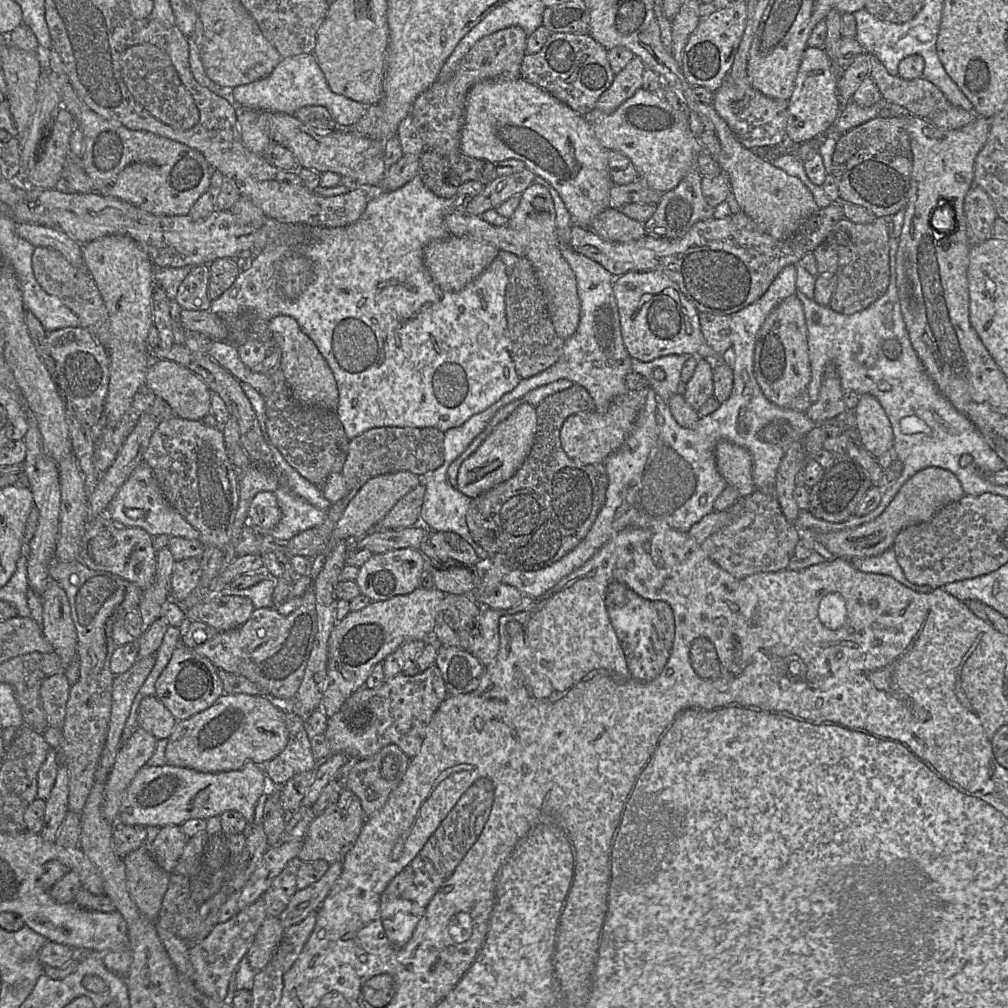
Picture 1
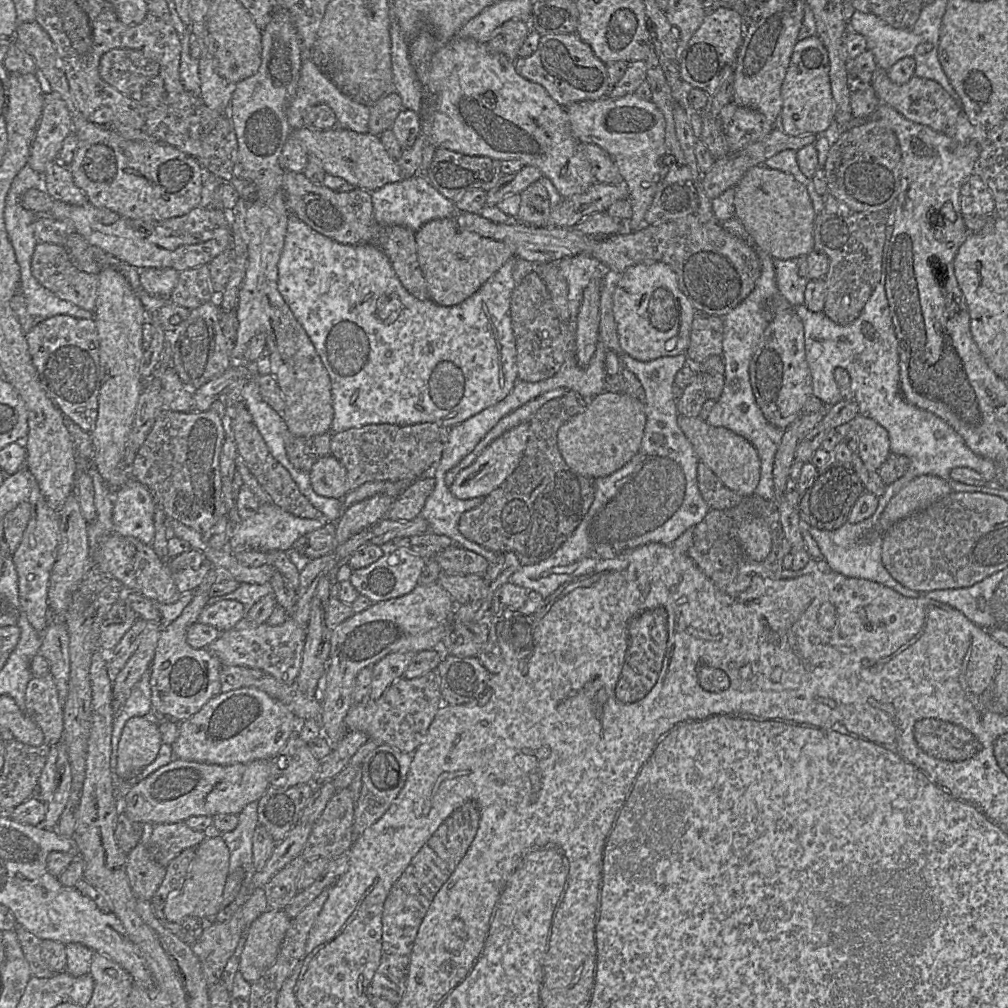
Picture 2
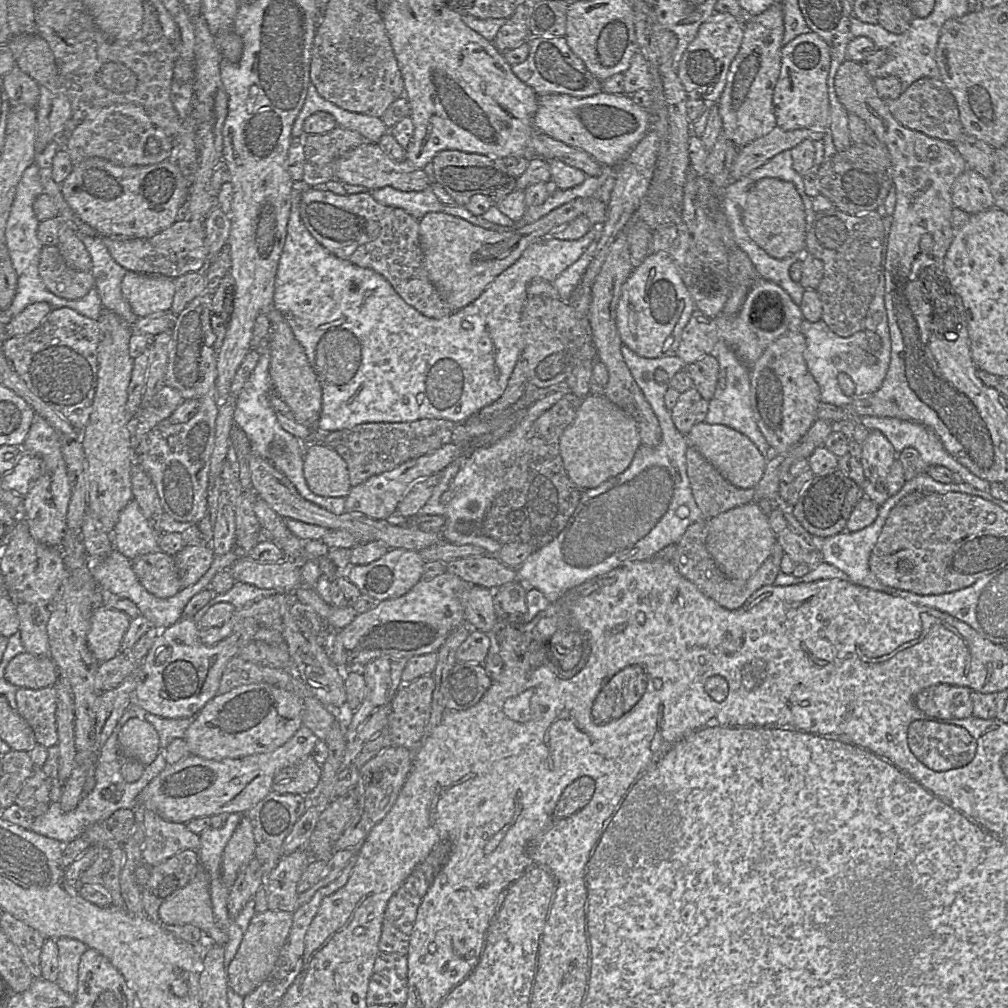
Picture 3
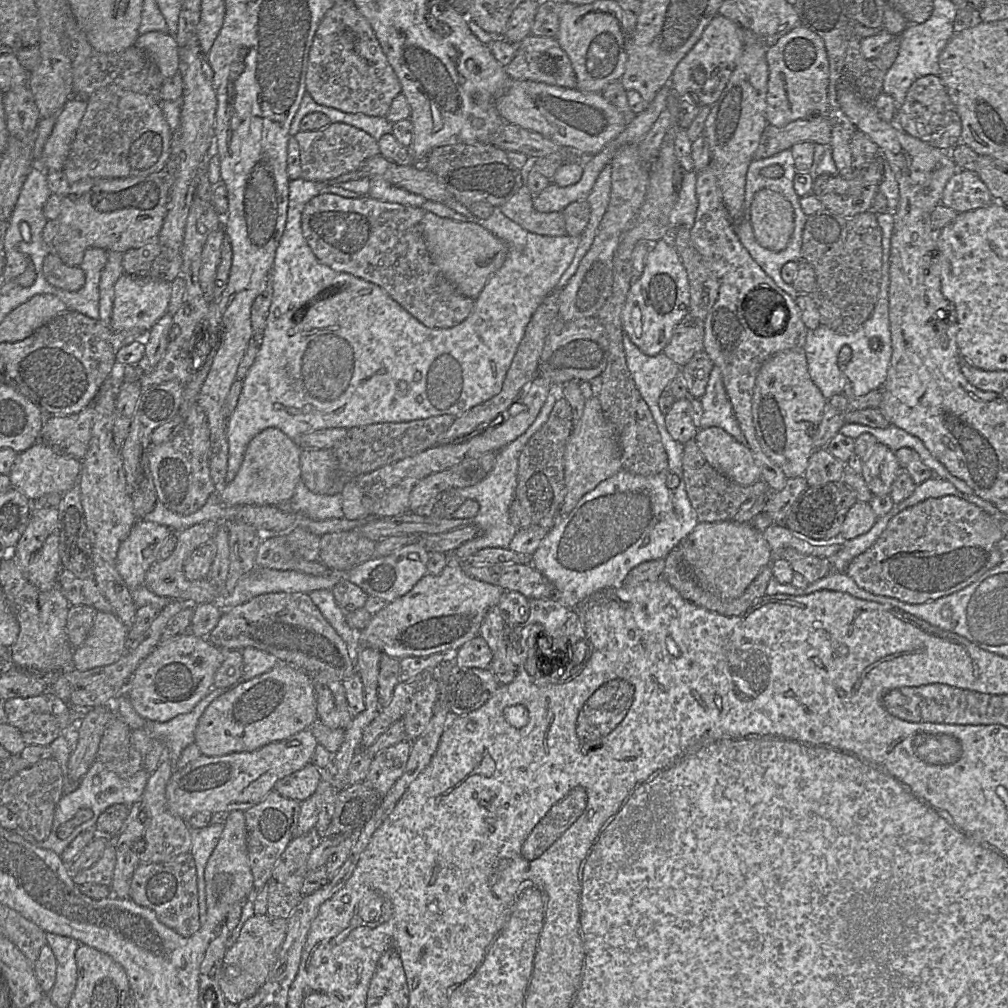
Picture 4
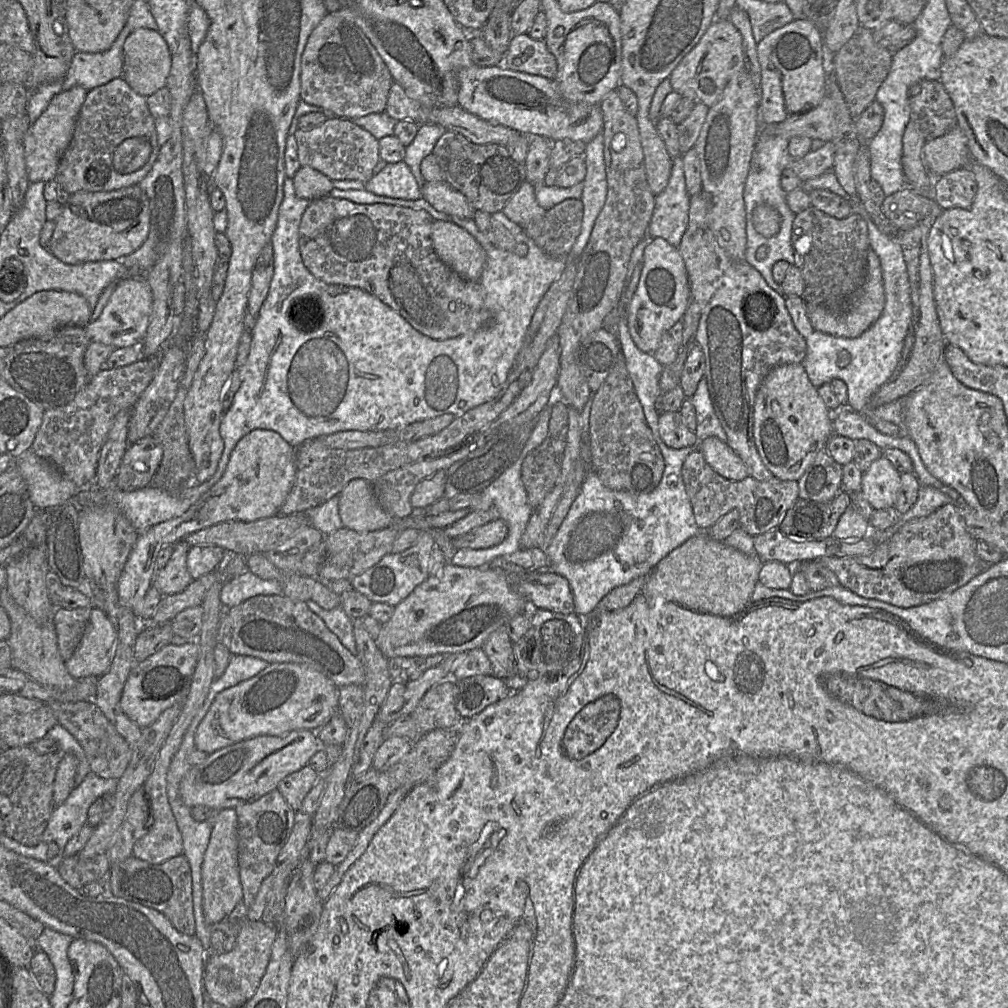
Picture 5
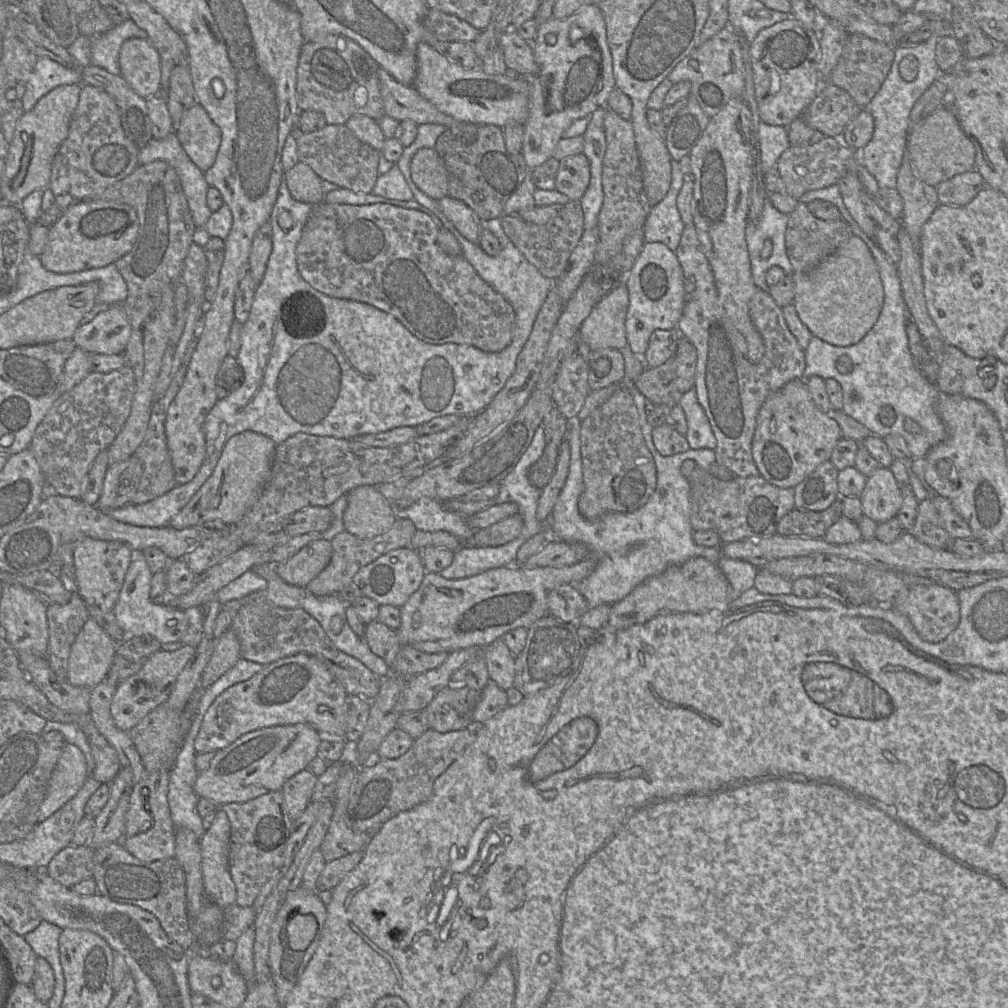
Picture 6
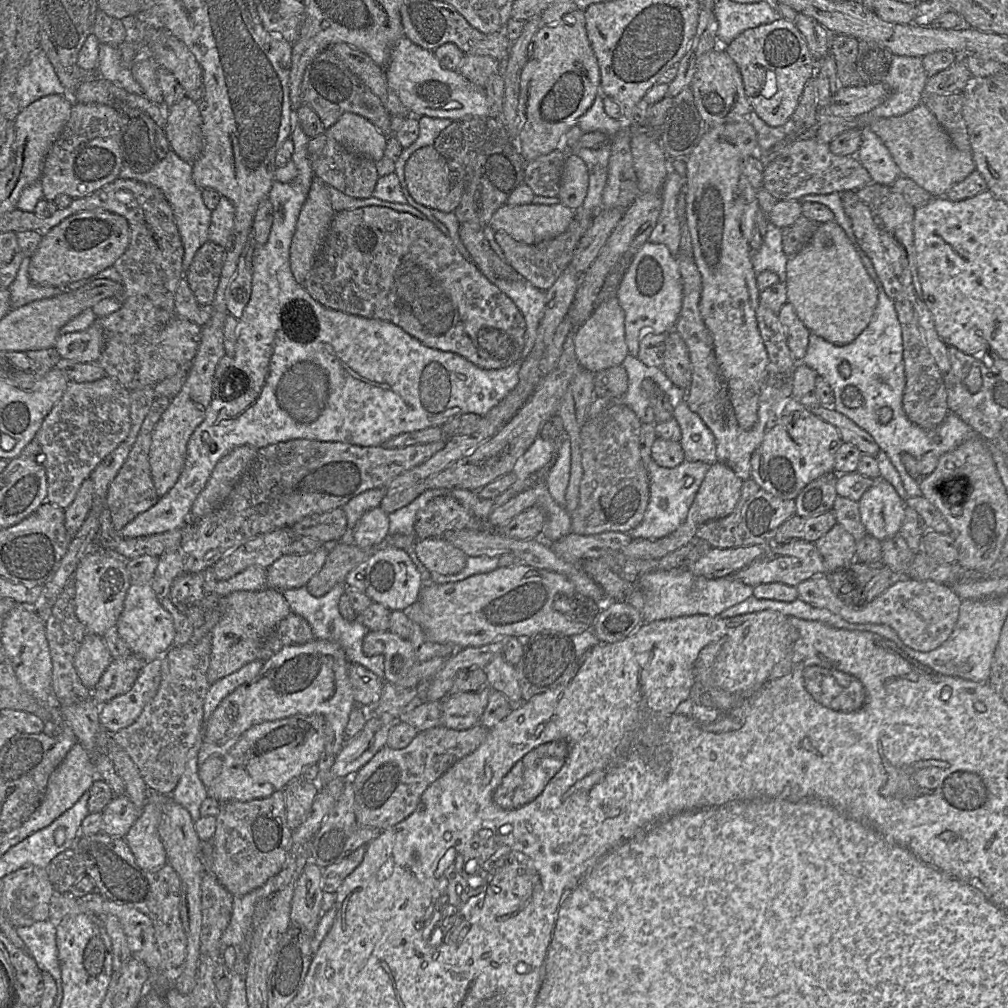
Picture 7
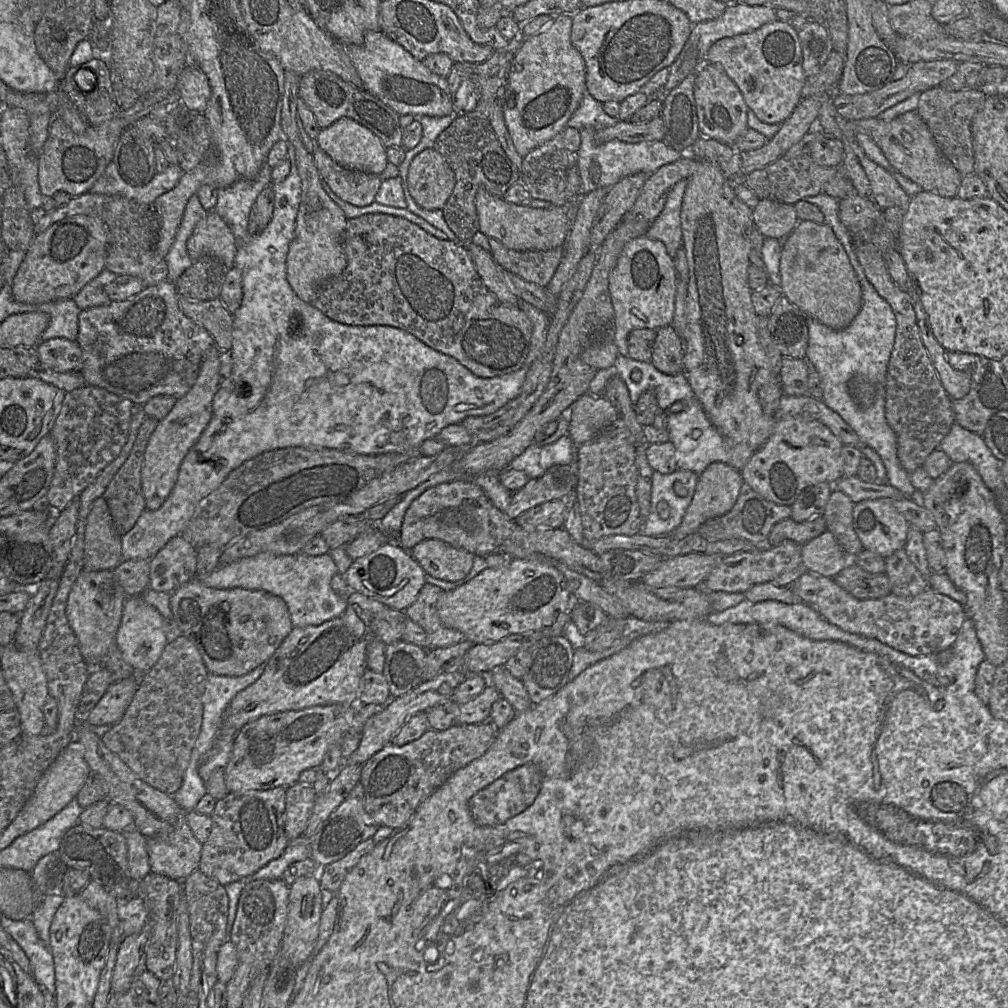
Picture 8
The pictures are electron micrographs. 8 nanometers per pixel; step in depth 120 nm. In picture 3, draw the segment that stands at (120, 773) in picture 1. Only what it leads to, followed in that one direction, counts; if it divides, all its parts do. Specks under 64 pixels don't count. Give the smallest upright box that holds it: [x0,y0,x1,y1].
[118,718,161,766]

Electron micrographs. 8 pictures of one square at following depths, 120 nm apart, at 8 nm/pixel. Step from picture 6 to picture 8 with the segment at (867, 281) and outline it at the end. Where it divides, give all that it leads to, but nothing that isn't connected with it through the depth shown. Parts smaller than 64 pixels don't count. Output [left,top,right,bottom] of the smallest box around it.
[781,221,862,330]

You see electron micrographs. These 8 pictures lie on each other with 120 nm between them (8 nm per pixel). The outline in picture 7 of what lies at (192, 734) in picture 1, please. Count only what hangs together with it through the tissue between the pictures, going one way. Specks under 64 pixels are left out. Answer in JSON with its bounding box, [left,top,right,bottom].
[197,639,356,765]

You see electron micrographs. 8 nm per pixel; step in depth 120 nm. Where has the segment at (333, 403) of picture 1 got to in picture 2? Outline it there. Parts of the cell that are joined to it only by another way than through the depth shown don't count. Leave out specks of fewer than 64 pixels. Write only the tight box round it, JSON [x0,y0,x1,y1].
[230,190,334,437]

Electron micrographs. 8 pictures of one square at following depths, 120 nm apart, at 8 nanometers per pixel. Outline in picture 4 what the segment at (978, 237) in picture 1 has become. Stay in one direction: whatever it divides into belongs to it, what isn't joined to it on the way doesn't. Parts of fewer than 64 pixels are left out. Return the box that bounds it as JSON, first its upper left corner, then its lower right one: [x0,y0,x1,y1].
[941,169,994,213]

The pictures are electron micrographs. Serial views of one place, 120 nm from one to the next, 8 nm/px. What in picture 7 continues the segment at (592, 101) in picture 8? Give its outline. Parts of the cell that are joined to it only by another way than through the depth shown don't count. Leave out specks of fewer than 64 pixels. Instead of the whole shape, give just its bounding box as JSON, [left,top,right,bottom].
[577,94,625,140]

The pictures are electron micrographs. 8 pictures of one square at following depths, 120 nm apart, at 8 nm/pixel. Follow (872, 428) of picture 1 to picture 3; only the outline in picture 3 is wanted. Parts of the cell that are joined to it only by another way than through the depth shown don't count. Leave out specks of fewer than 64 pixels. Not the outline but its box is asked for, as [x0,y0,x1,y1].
[860,430,897,483]

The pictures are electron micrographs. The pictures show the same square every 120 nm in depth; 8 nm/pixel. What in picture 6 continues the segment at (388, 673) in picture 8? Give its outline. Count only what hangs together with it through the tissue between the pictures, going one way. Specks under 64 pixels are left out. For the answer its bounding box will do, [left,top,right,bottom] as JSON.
[364,619,402,670]

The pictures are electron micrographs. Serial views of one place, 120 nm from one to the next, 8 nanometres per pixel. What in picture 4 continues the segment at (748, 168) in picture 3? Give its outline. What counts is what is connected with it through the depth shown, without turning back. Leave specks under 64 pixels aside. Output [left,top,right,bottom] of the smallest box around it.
[753,116,831,159]

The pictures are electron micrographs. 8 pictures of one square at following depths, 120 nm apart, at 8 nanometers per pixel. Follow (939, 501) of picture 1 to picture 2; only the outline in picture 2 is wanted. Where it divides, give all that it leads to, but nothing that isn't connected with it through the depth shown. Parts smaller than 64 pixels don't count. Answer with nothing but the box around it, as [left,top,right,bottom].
[878,475,952,535]

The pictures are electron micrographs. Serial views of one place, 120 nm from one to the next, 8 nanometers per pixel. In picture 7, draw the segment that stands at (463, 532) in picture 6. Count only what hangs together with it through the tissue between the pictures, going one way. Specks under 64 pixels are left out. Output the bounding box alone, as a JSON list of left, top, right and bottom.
[388,488,450,535]

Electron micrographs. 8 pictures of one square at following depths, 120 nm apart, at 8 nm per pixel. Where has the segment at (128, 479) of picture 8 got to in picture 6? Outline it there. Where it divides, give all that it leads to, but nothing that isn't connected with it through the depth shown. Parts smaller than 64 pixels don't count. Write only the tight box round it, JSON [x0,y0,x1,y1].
[130,365,188,505]

